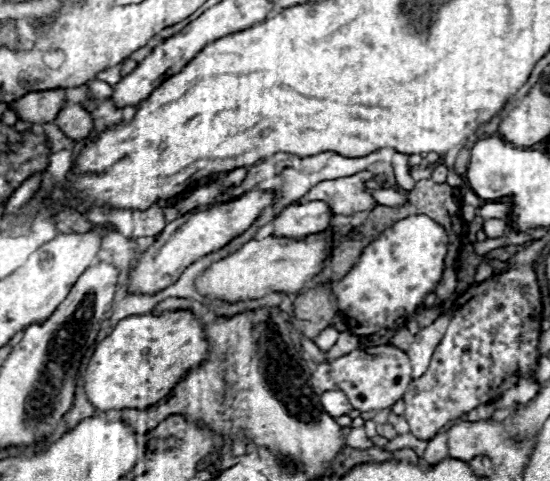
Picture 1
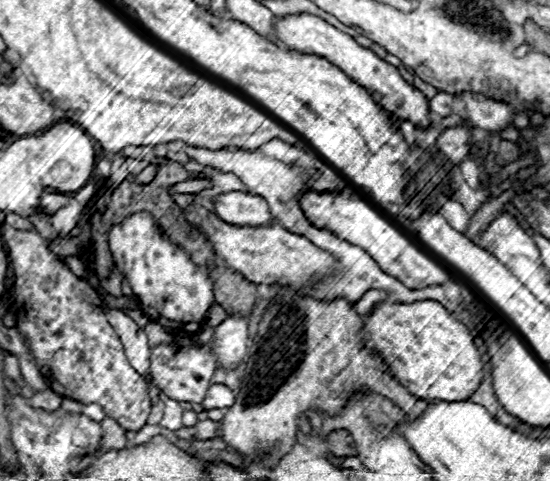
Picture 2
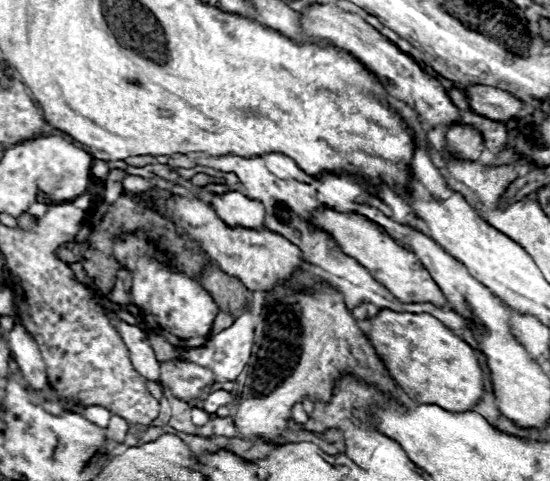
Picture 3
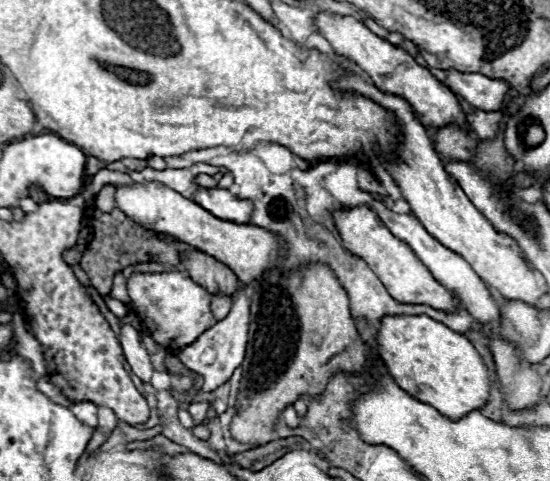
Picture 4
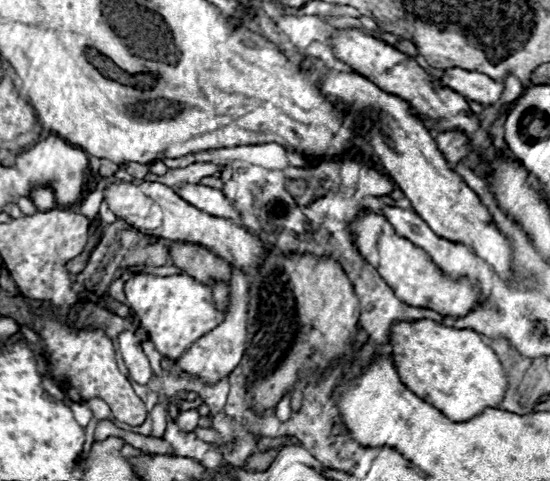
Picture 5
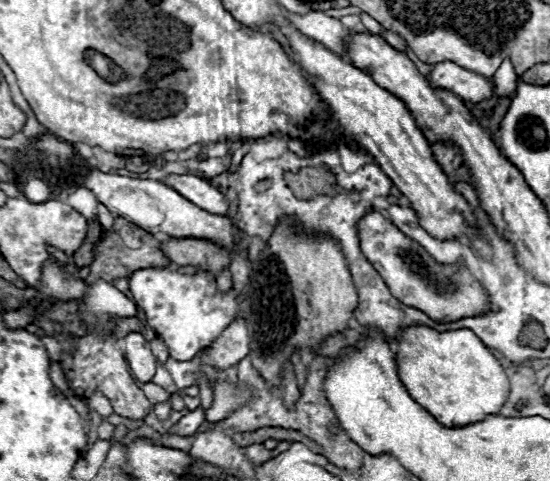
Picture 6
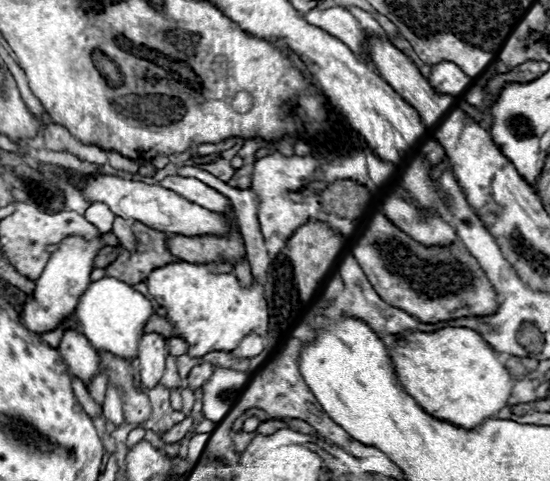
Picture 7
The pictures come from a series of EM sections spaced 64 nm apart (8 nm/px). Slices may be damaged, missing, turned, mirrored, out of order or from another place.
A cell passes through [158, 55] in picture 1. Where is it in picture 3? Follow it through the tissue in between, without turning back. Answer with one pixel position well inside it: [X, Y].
[399, 73]

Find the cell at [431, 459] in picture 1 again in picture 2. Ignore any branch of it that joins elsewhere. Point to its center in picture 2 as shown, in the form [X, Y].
[114, 439]

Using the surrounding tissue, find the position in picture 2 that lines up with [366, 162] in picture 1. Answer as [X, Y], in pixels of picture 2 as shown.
[189, 155]

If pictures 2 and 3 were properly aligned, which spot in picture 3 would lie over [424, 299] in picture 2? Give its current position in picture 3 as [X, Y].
[414, 310]

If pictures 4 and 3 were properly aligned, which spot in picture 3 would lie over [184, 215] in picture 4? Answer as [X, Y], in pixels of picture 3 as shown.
[193, 213]

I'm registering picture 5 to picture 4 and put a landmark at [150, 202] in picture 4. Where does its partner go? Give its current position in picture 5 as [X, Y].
[150, 205]

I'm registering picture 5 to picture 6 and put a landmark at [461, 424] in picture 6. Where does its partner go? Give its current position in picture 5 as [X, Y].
[469, 419]

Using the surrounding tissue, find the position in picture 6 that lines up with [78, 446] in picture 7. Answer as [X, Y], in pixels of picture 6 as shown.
[56, 423]

